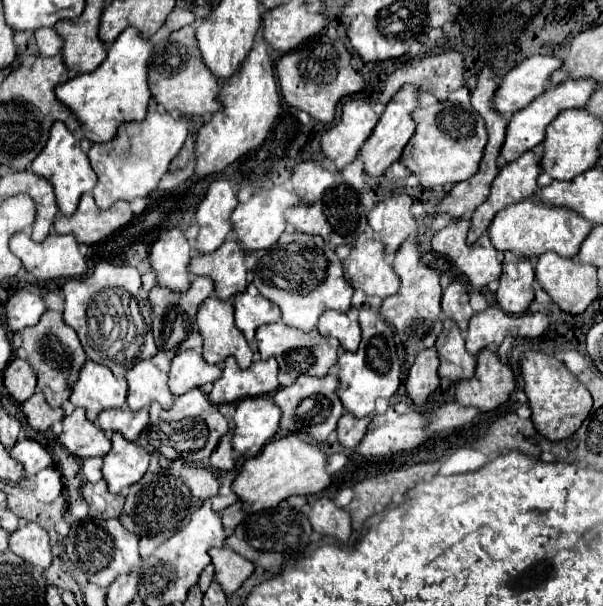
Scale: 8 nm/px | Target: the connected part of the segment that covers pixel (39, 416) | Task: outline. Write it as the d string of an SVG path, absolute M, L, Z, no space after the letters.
M36 391L28 401L22 403L22 413L24 413L28 425L34 431L46 431L54 423L62 421L62 417L64 417L64 411L62 409L52 409L44 401L44 395L40 391Z

